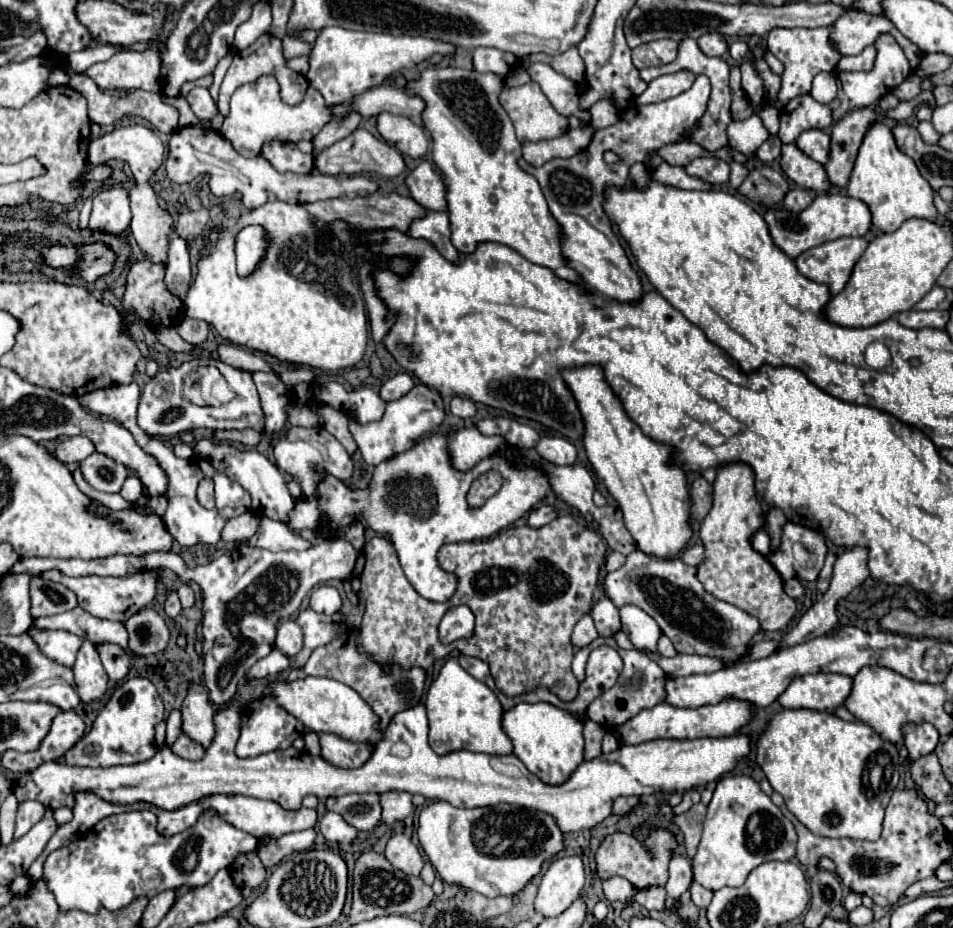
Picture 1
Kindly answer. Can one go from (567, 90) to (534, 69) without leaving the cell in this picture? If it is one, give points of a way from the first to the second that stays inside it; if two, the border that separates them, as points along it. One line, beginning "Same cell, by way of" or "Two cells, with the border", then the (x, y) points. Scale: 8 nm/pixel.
Same cell, by way of (545, 72)

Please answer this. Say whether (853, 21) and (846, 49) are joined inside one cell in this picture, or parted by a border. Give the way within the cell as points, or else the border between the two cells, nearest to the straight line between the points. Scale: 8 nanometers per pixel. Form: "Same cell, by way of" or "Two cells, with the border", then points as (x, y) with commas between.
Same cell, by way of (845, 34)

